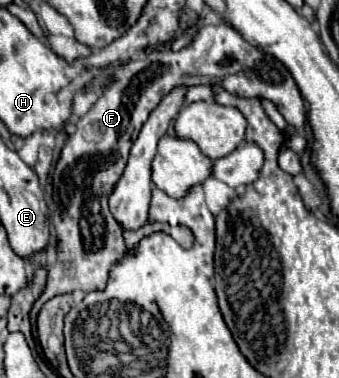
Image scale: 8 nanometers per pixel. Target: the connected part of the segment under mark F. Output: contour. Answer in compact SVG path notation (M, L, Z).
M223 23L221 27L209 25L209 27L199 27L193 39L179 51L171 49L159 49L151 51L145 57L137 59L133 57L129 63L115 67L115 71L109 77L109 83L103 89L103 95L93 103L93 107L79 119L75 125L75 133L67 137L61 155L55 163L53 171L53 201L55 201L55 211L51 215L53 227L55 227L55 261L49 269L47 277L47 287L43 295L35 301L31 309L31 321L35 323L35 317L43 303L47 303L51 297L61 295L61 293L71 293L75 289L81 291L101 291L105 289L105 281L109 277L109 269L113 263L121 259L121 253L125 253L125 241L121 235L121 227L115 221L115 217L109 213L107 207L107 197L113 191L113 185L117 183L117 177L121 177L125 169L125 161L129 159L129 145L133 143L133 137L141 131L141 125L147 121L149 113L159 105L161 97L169 93L169 89L177 85L221 85L227 89L231 95L237 97L263 97L269 99L279 113L285 117L285 121L295 127L297 131L305 129L305 101L301 97L301 91L291 77L291 73L281 65L275 57L269 57L249 45L231 25Z

